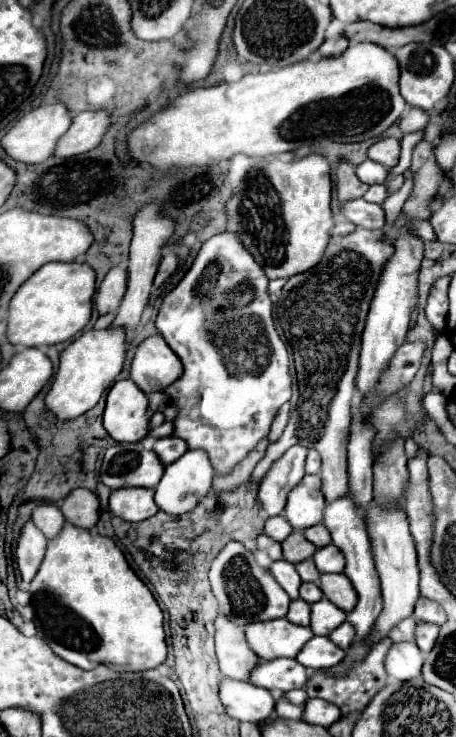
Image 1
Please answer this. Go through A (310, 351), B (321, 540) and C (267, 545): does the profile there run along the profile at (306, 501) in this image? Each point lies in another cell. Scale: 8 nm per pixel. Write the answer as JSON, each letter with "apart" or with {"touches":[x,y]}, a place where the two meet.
{"A":{"touches":[321,488]},"B":{"touches":[312,525]},"C":"apart"}

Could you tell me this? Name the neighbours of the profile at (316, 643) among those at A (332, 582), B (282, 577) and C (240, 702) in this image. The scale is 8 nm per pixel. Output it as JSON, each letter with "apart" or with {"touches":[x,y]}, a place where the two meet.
{"A":"apart","B":"apart","C":"apart"}

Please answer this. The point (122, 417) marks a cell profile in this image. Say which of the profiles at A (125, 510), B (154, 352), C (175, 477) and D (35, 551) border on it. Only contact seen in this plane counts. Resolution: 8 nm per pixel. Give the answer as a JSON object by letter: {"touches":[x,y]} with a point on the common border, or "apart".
{"A":"apart","B":{"touches":[138,386]},"C":"apart","D":"apart"}

